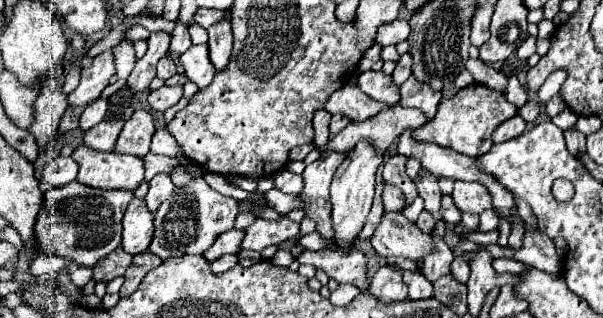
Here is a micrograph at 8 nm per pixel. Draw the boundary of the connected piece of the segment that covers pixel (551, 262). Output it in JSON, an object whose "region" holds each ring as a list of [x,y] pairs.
{"region":[[[529,227],[525,231],[523,247],[515,251],[509,247],[503,248],[498,244],[483,245],[491,253],[493,258],[514,258],[515,261],[523,261],[525,265],[533,265],[539,271],[559,275],[561,273],[561,259],[555,251],[555,245],[549,237],[543,233],[531,233]]]}

